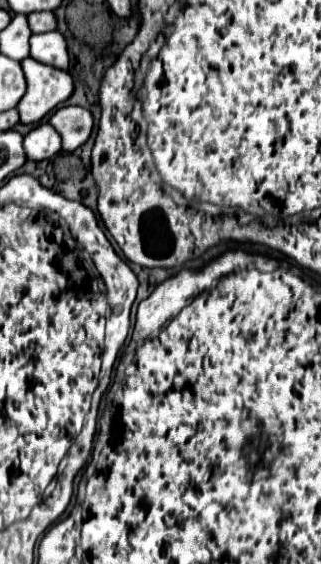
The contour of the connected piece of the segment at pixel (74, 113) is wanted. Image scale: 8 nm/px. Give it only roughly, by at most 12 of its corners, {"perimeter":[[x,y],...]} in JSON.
{"perimeter":[[63,107],[49,123],[65,151],[81,147],[93,131],[83,107]]}

